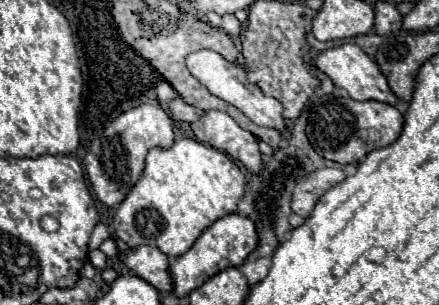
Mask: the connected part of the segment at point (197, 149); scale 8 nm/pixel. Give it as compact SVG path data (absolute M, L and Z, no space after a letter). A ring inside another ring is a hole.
M182 138L182 140L176 140L170 148L152 148L148 152L146 168L144 168L140 180L134 184L134 188L128 192L128 196L118 206L112 226L114 226L116 236L128 248L148 244L148 246L160 248L170 258L178 258L190 250L194 240L210 224L214 224L218 218L222 218L226 214L236 212L236 206L238 206L240 198L244 196L244 188L246 188L246 178L244 178L242 170L230 160L228 154L224 154L208 144L202 144L198 140Z

